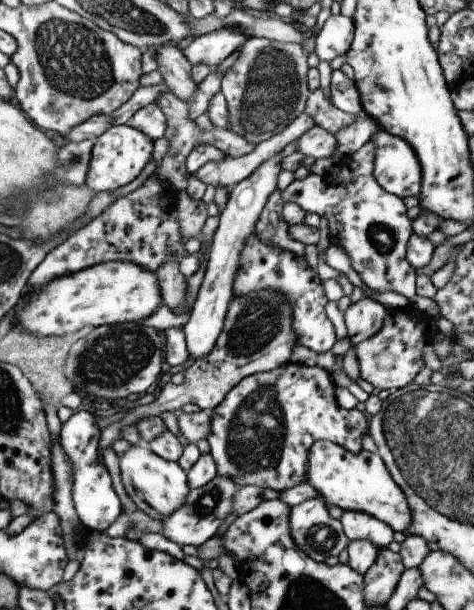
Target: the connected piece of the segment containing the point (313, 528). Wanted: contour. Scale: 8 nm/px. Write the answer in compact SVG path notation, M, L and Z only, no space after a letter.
M308 499L293 506L290 513L290 545L322 563L329 556L338 556L349 545L341 522L330 516L325 502Z

